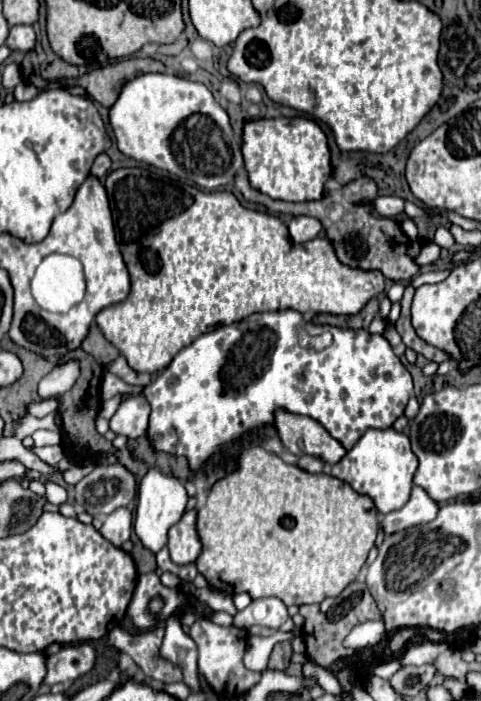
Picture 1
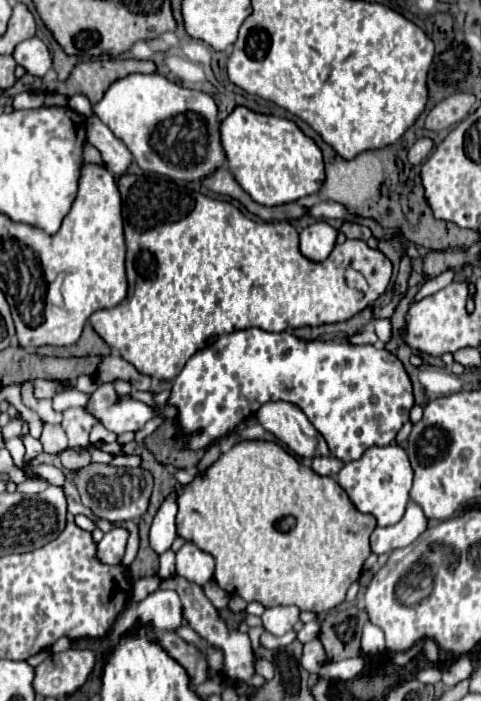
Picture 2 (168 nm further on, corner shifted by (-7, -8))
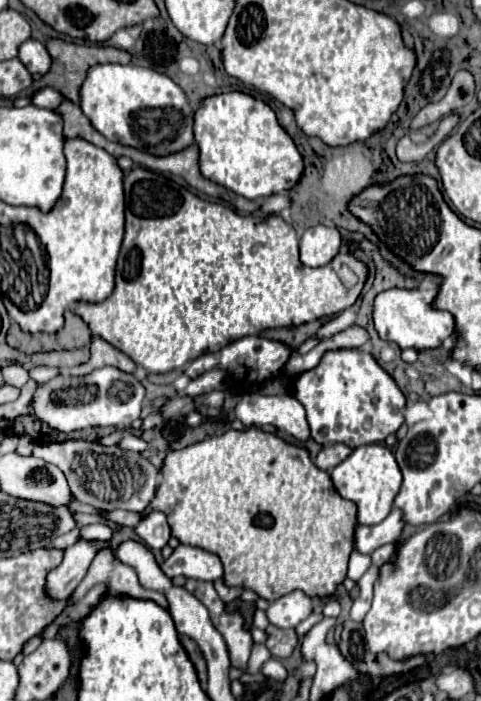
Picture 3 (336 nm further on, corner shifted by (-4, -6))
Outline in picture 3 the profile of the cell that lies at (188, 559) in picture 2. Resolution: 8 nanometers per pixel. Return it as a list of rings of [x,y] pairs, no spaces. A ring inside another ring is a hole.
[[[178,545],[172,555],[160,565],[160,569],[170,579],[184,575],[186,579],[216,581],[222,577],[220,557],[190,545]]]

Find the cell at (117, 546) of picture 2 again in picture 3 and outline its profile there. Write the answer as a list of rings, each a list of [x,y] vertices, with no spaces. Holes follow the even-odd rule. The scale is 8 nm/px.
[[[78,541],[76,545],[68,547],[64,551],[62,563],[48,573],[48,593],[56,599],[66,599],[72,595],[72,591],[78,587],[78,583],[84,579],[90,563],[98,555],[100,549],[110,547],[110,541]]]

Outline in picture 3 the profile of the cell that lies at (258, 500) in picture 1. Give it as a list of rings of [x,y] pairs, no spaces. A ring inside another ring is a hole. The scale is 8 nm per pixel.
[[[250,427],[246,433],[244,431],[228,431],[224,433],[222,437],[208,437],[200,443],[194,443],[186,449],[180,449],[180,451],[170,451],[164,459],[164,469],[162,469],[162,483],[158,485],[158,491],[156,491],[156,497],[154,501],[150,503],[150,507],[146,509],[146,513],[150,511],[162,511],[166,513],[168,517],[168,523],[170,523],[170,529],[172,529],[172,535],[184,543],[184,545],[192,545],[192,547],[200,547],[204,551],[210,551],[210,553],[216,553],[224,565],[224,583],[228,587],[242,587],[242,589],[252,589],[258,597],[266,599],[266,601],[276,601],[296,589],[308,593],[308,597],[330,597],[336,593],[336,587],[342,585],[342,581],[346,579],[346,569],[348,569],[348,557],[350,553],[354,551],[354,531],[356,531],[356,505],[348,499],[342,499],[334,485],[332,485],[332,479],[326,471],[318,469],[308,451],[302,449],[302,447],[296,447],[296,445],[290,445],[286,443],[284,439],[272,435],[272,433],[264,433],[256,427]]]

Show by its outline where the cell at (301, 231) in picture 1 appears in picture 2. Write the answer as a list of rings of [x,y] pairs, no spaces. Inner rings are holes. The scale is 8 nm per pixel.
[[[325,221],[313,223],[301,231],[301,253],[309,261],[325,261],[337,241],[337,229]]]

